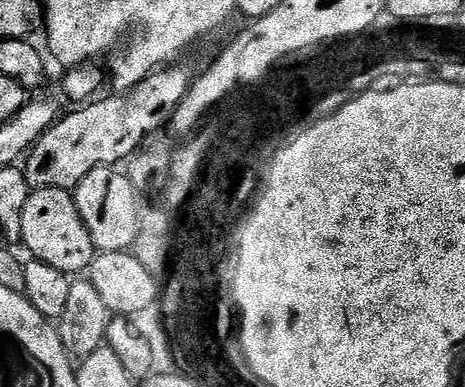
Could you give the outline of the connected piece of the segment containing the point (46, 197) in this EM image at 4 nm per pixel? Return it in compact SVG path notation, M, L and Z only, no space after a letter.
M64 189L31 190L28 201L24 201L24 217L20 217L20 229L21 246L26 246L31 251L29 254L44 261L44 265L60 269L60 273L78 277L89 272L94 264L94 242L88 233L88 225L84 225L80 217L80 209L76 209L76 201L71 192Z

